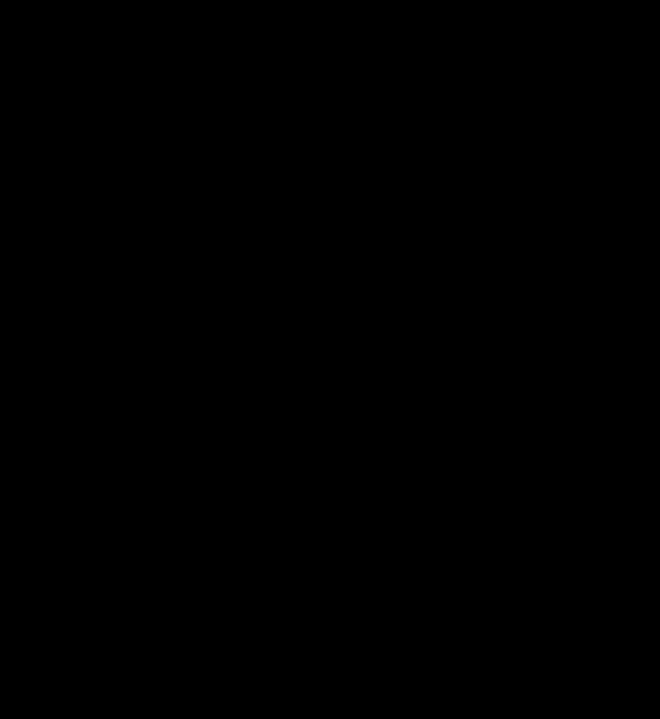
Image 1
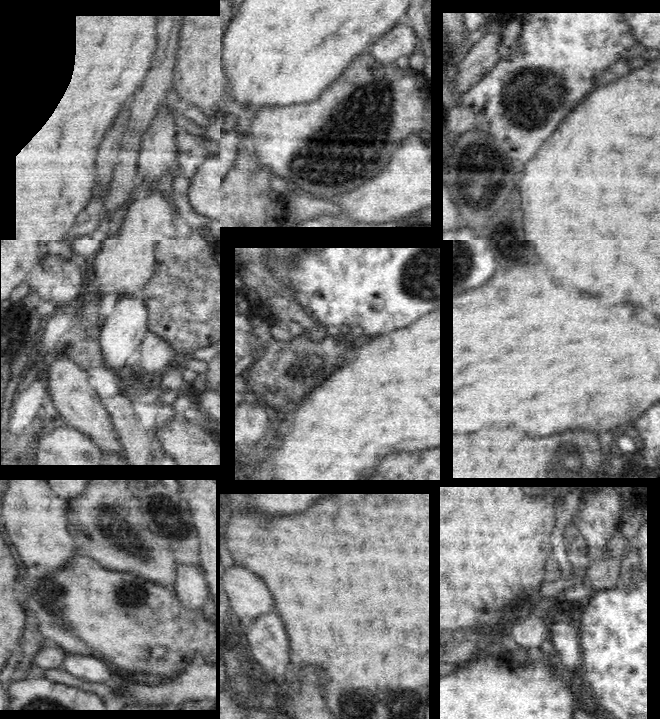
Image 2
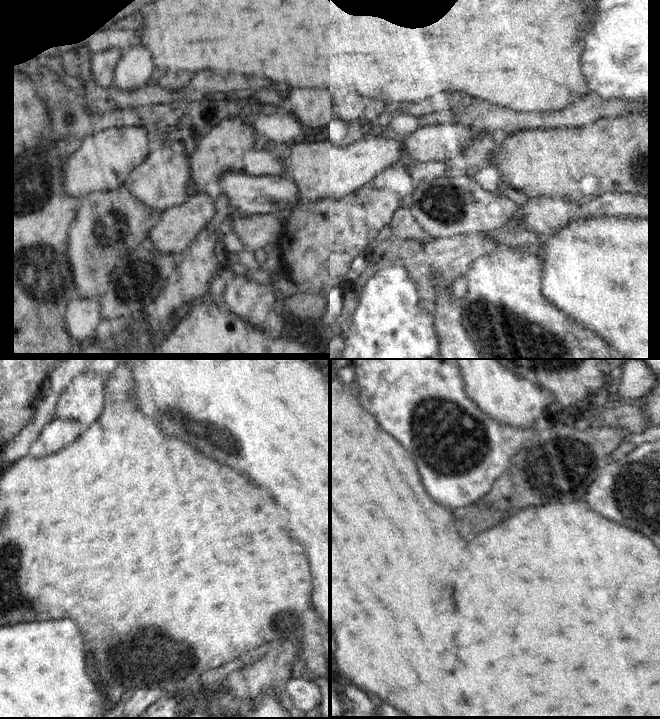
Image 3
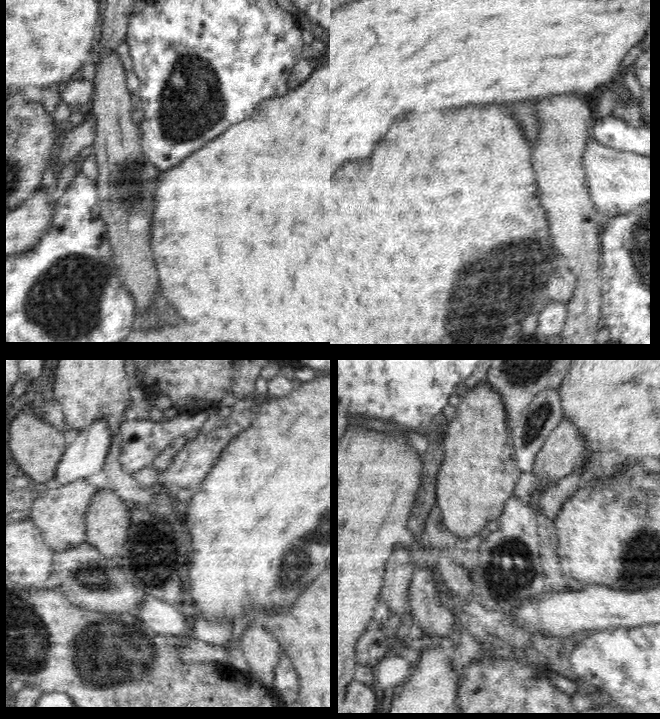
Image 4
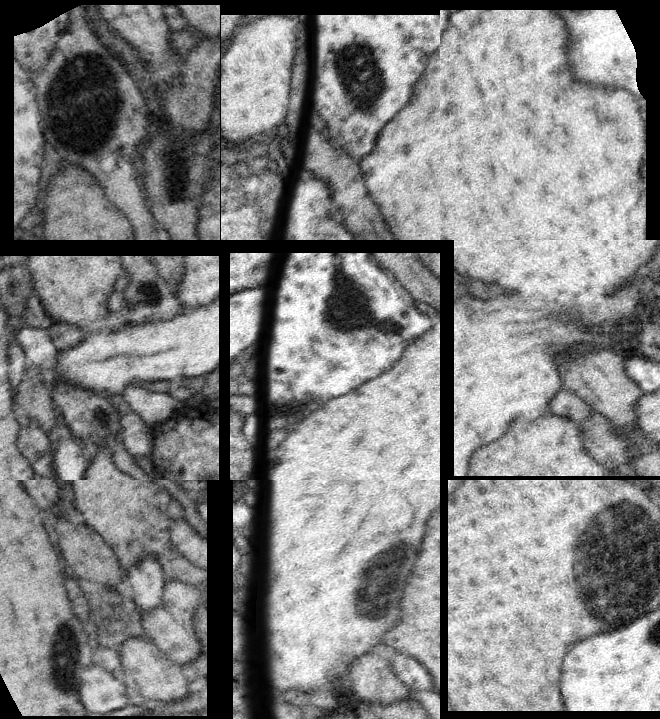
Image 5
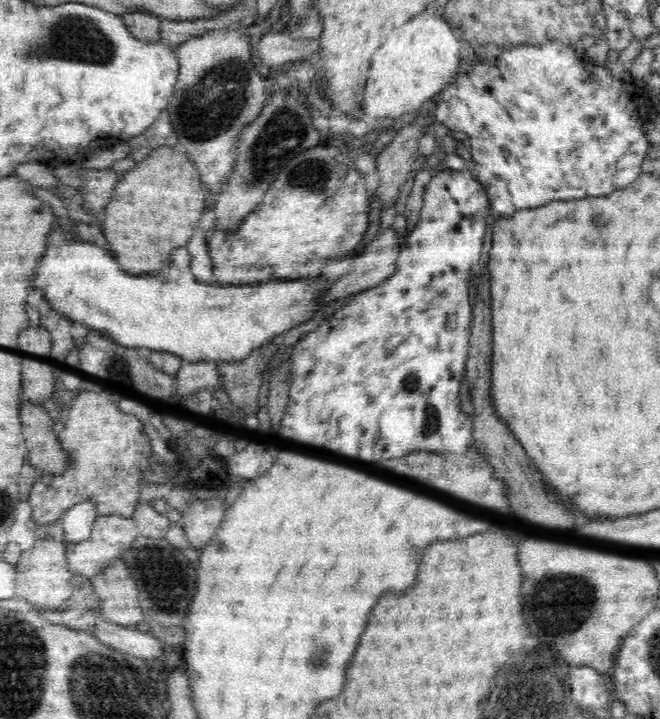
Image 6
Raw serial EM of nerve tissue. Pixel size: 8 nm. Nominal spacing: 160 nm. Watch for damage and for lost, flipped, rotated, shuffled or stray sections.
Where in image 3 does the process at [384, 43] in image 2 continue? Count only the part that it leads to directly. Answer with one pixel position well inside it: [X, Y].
[637, 383]

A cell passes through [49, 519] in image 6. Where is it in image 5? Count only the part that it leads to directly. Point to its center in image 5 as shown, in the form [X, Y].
[125, 506]

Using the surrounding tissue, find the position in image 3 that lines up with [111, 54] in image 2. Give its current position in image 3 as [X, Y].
[542, 62]

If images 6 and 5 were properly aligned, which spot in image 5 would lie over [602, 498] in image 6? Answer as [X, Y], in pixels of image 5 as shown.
[592, 307]

